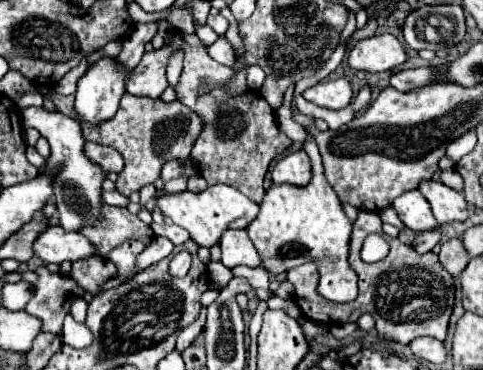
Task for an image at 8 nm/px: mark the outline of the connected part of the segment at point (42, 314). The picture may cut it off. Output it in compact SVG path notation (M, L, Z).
M40 267L36 273L38 283L34 285L34 295L28 301L26 311L42 319L42 331L60 333L72 299L82 297L84 291L68 275L50 273L46 267Z

